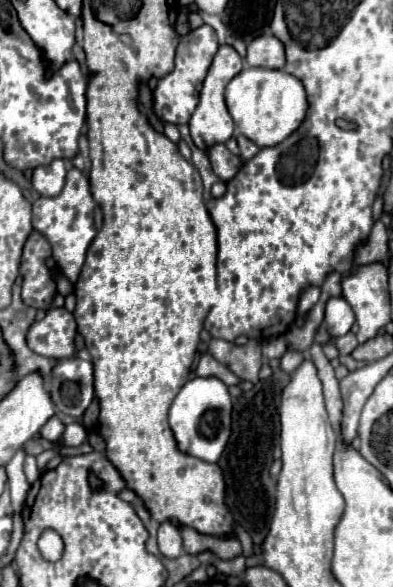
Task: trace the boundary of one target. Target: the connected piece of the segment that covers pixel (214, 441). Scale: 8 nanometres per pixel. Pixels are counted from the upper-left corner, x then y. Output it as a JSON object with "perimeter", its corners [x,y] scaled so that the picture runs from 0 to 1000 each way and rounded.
{"perimeter":[[[555,644],[478,647],[443,678],[427,705],[453,767],[519,787],[555,787],[585,746],[585,702],[590,678],[570,651],[560,651]]]}

